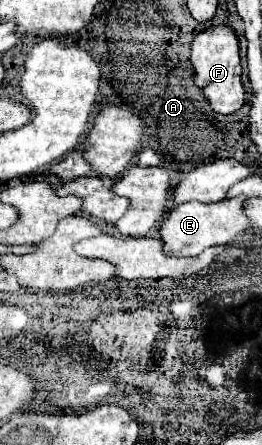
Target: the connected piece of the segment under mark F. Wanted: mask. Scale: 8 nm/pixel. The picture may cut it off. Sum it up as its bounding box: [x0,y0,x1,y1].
[191,26,245,114]

